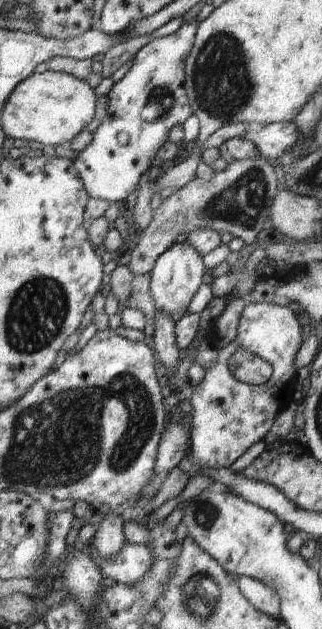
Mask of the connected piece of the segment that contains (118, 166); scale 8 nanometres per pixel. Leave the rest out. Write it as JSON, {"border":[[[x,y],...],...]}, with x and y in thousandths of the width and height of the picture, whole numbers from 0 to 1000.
{"border":[[[602,27],[531,57],[481,62],[438,76],[401,113],[329,151],[339,157],[332,188],[230,254],[280,313],[335,323],[385,320],[429,297],[438,278],[463,270],[531,203],[568,197],[602,181],[581,149],[571,105],[615,37]]]}

